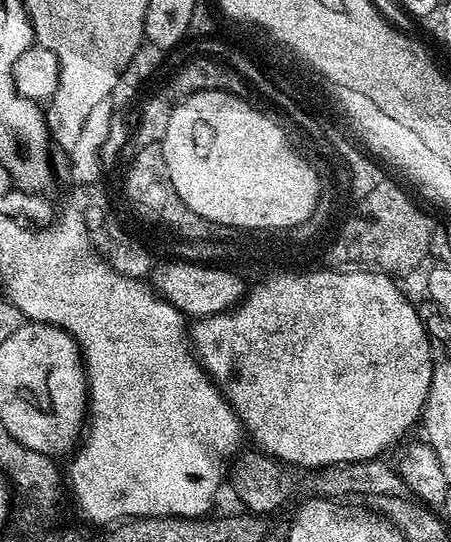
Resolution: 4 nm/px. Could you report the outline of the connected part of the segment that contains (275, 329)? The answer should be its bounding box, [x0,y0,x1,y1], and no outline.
[191,269,433,469]

